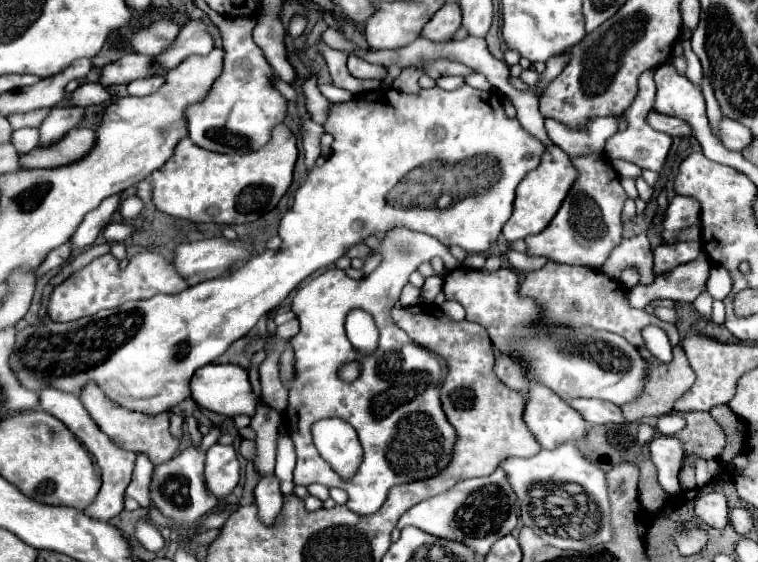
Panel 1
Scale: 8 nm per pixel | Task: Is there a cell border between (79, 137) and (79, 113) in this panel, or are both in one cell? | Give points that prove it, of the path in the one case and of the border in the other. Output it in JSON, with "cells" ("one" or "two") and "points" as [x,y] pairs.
{"cells":"two","points":[[38,147],[50,147],[50,144],[57,142],[70,130],[80,126]]}

